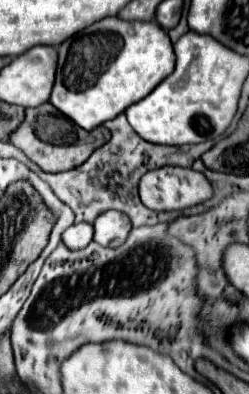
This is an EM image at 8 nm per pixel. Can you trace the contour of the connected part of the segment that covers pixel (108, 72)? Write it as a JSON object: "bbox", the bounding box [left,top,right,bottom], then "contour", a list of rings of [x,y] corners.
{"bbox":[50,16,176,130],"contour":[[[116,16],[102,18],[58,46],[58,70],[50,104],[80,128],[92,130],[148,96],[156,88],[156,84],[160,84],[160,80],[164,80],[174,70],[174,60],[176,58],[172,42],[166,30],[160,28],[156,22],[126,22],[118,20]]]}

